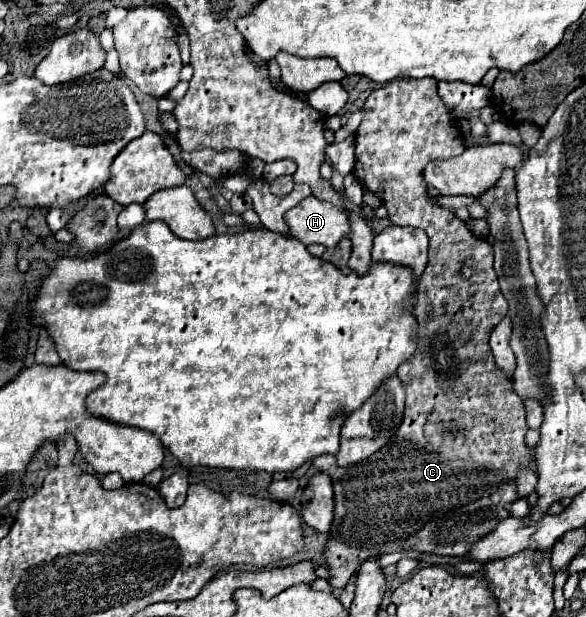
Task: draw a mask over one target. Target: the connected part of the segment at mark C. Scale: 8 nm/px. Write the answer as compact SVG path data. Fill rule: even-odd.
M394 79L386 87L372 91L364 103L364 121L356 133L354 177L364 189L380 197L394 225L426 231L430 255L428 267L418 283L418 299L414 305L414 317L418 321L416 355L398 367L398 377L406 389L402 425L388 445L360 463L340 467L334 455L320 455L312 461L314 467L332 477L334 485L334 521L322 553L330 571L328 583L332 589L346 587L358 569L358 563L374 555L414 549L422 553L464 557L474 541L490 533L510 515L506 503L518 499L516 471L520 467L530 467L530 455L524 443L528 425L522 399L512 391L512 381L496 367L488 347L492 329L508 313L508 303L496 283L494 251L490 243L476 237L454 211L440 207L438 201L428 195L428 185L424 181L424 167L430 161L450 159L466 149L458 121L440 99L436 85L436 79ZM462 267L472 271L468 279L462 277ZM450 285L458 291L450 291Z

